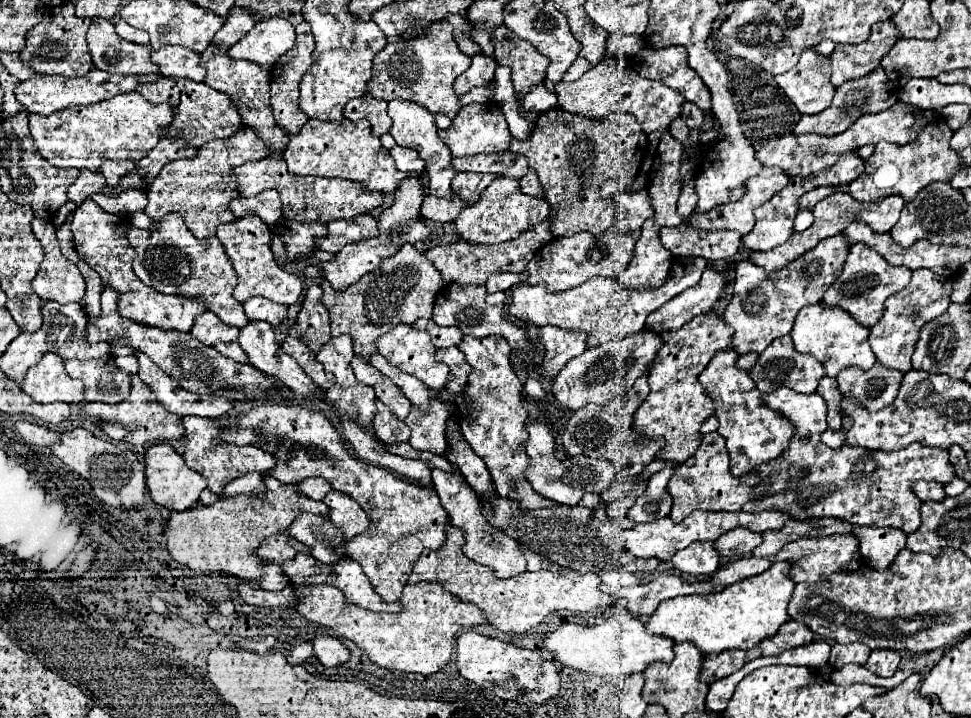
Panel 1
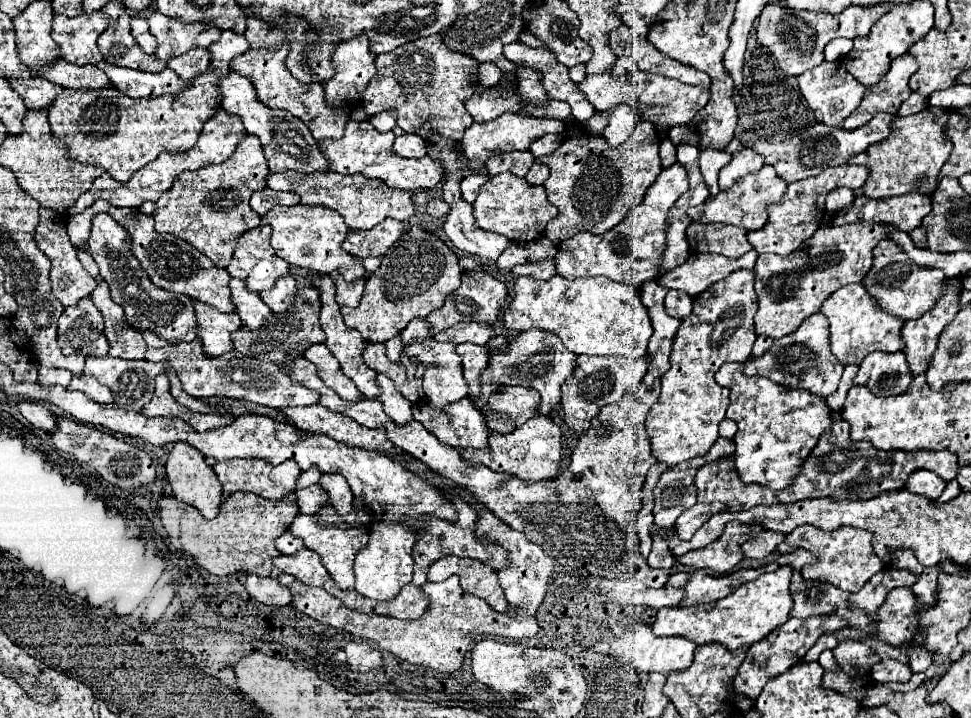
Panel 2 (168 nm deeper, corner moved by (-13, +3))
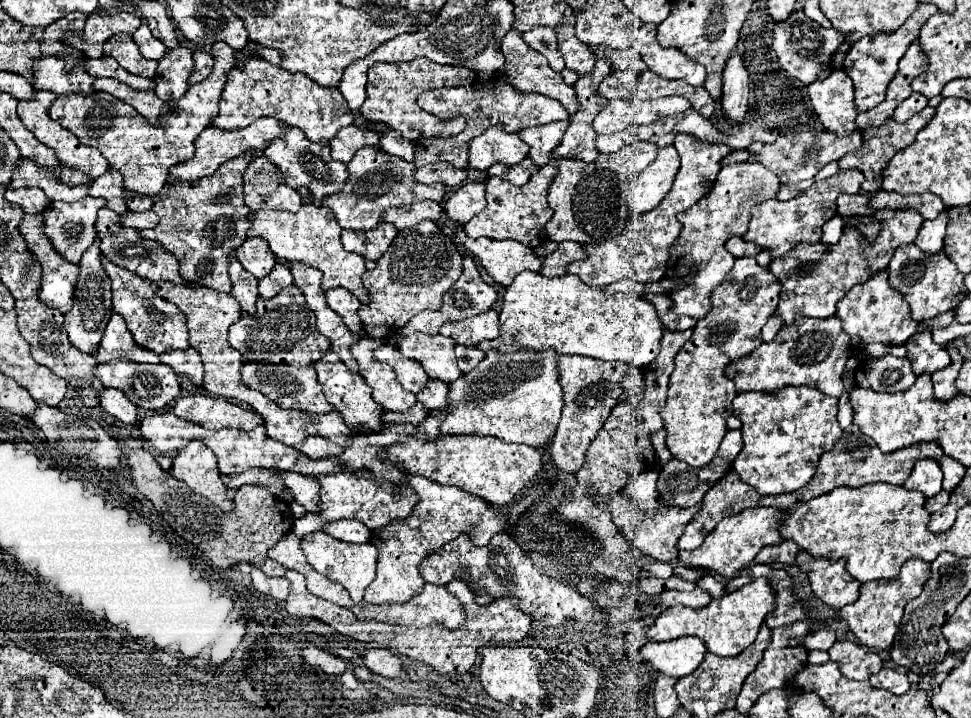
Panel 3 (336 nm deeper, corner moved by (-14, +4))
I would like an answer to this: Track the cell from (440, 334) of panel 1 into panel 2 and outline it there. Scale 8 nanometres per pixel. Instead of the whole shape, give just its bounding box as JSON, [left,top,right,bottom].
[436,323,496,345]

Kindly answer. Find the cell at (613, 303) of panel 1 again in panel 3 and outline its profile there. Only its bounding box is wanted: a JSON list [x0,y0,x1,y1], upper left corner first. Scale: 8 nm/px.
[483,272,663,368]

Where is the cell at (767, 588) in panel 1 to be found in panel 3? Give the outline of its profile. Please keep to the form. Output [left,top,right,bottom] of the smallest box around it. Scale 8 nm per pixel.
[647,578,775,656]

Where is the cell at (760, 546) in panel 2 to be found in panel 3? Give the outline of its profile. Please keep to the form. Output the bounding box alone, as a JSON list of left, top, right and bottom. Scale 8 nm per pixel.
[755,540,801,564]

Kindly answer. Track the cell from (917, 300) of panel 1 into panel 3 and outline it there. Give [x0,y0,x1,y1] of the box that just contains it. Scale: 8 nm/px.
[907,326,949,374]

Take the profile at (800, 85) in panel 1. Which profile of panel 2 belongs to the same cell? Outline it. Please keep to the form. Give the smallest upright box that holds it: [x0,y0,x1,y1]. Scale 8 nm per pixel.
[798,61,866,127]

